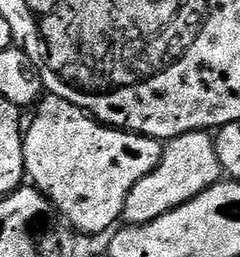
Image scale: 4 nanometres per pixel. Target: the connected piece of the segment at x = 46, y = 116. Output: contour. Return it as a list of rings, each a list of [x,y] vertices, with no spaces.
[[[51,94],[45,95],[35,105],[34,111],[36,113],[33,114],[32,121],[29,124],[27,121],[22,132],[24,137],[24,171],[27,179],[60,211],[61,216],[72,225],[77,233],[83,234],[85,232],[88,236],[100,236],[107,228],[113,227],[112,229],[115,229],[117,227],[116,219],[119,221],[123,217],[126,198],[130,194],[130,190],[134,190],[134,186],[138,186],[138,182],[142,182],[142,178],[146,178],[146,174],[150,174],[150,170],[154,170],[154,166],[158,166],[164,153],[164,144],[149,136],[140,136],[136,132],[126,132],[122,128],[109,128],[107,124],[102,124],[99,120],[89,116],[84,109],[74,106],[71,101]]]

